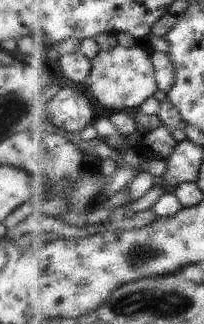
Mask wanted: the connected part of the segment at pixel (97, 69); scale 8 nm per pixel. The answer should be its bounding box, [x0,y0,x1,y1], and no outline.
[84,46,159,111]

